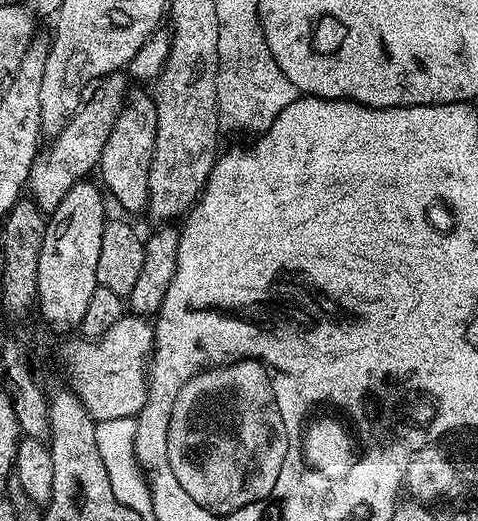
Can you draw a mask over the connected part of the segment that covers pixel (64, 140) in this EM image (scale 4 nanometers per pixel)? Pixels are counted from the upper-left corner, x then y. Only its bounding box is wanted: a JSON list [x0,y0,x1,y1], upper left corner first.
[29,72,129,215]

